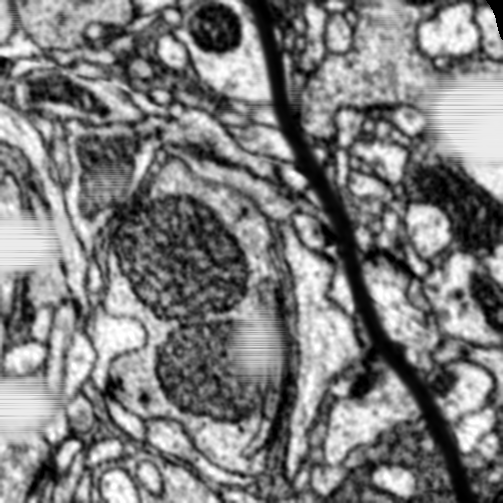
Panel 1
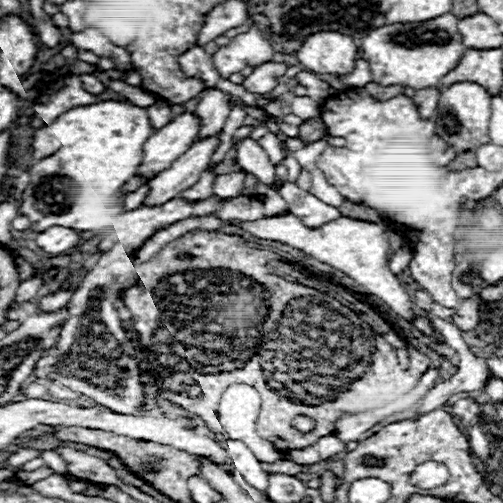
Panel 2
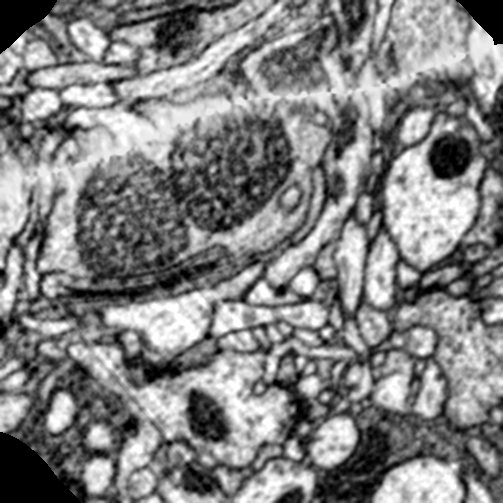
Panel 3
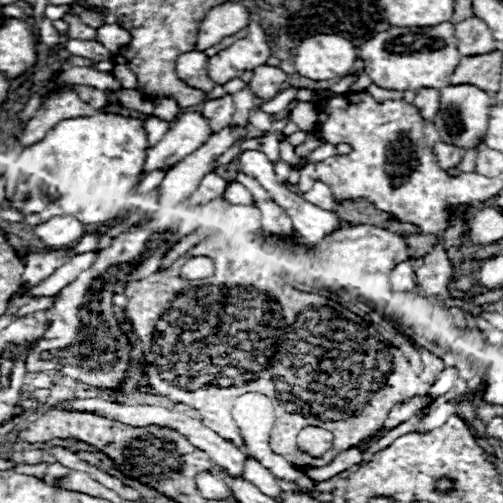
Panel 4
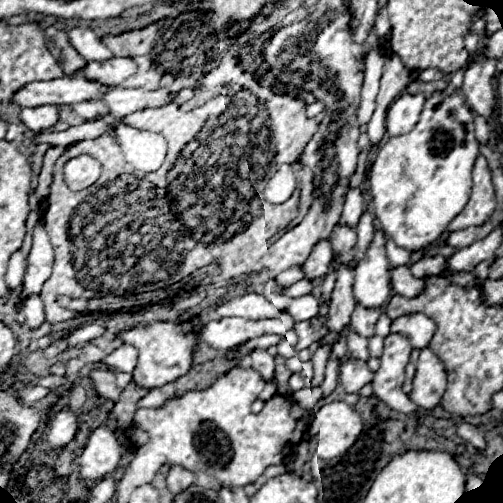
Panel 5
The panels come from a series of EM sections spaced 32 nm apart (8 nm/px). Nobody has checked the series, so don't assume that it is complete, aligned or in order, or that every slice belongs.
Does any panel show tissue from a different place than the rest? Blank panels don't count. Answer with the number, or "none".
none

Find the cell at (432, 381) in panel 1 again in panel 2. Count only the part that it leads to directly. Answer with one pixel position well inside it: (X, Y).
(462, 118)

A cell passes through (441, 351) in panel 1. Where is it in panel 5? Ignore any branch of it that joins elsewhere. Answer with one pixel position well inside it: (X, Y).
(233, 500)

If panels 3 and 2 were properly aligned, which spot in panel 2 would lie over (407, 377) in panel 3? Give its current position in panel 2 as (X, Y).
(228, 45)

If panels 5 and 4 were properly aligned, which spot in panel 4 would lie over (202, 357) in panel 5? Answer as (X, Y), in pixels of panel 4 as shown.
(348, 222)

